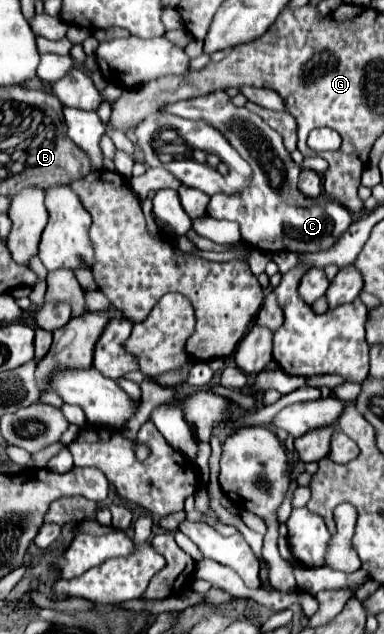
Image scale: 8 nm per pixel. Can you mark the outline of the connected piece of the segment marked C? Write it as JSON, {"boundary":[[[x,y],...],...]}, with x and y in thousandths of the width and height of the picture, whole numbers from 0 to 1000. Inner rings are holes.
{"boundary":[[[560,144],[529,153],[466,159],[424,169],[424,175],[482,188],[544,191],[544,197],[570,203],[659,267],[654,289],[628,304],[555,308],[539,326],[544,342],[622,352],[628,374],[648,390],[685,399],[820,399],[857,393],[878,380],[878,374],[914,355],[914,336],[883,317],[867,317],[841,304],[815,314],[794,311],[779,301],[773,282],[784,267],[758,251],[753,238],[737,232],[727,210],[701,203],[701,197],[664,178],[612,169],[586,150],[586,144]]]}

